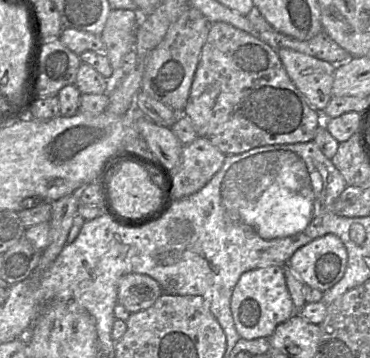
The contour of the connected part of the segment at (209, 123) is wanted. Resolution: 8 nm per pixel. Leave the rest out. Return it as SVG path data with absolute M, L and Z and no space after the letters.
M214 22L210 26L207 39L202 47L200 60L194 75L188 101L183 110L183 115L190 120L198 137L206 139L225 155L242 154L251 149L266 145L295 144L313 141L318 128L323 126L322 113L311 107L302 93L293 84L280 61L277 50L262 41L258 36L251 35L225 22Z

